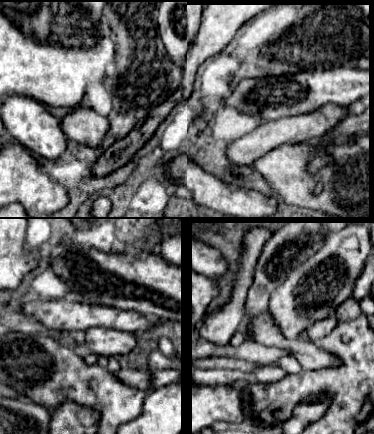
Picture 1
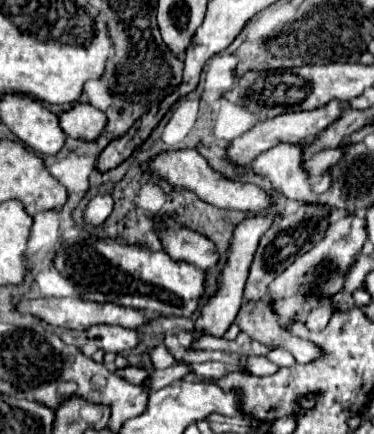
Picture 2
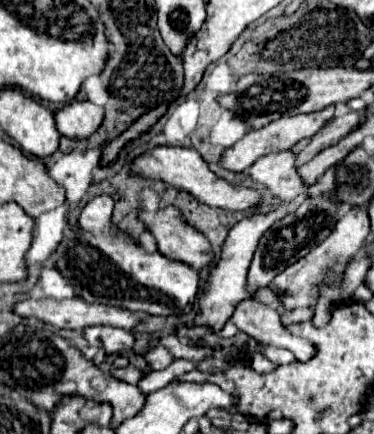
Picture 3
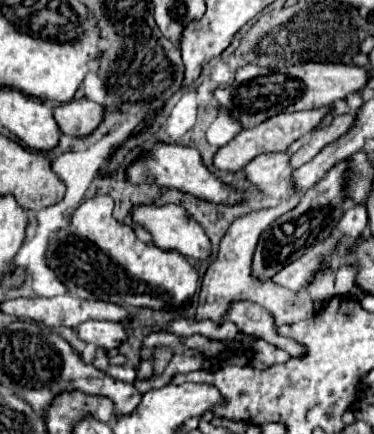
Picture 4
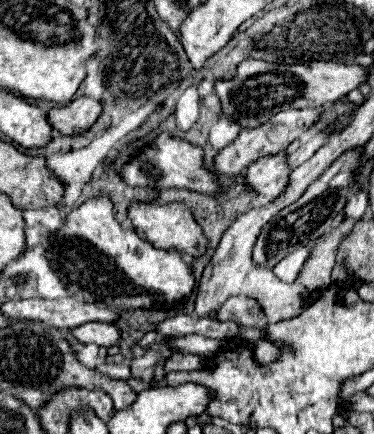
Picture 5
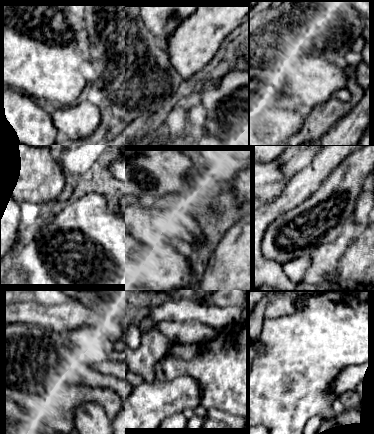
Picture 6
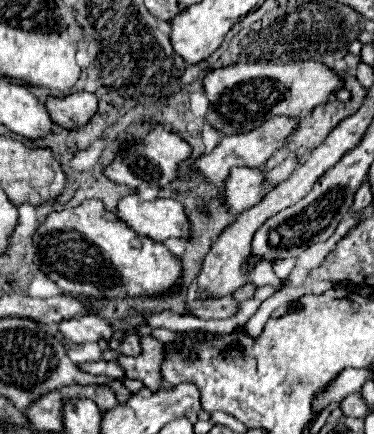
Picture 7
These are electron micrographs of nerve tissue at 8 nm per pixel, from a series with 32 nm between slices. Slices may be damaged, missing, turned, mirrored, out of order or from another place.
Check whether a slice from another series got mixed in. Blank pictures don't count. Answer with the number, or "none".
none

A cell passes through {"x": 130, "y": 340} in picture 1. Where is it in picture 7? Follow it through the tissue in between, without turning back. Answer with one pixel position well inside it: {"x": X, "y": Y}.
{"x": 87, "y": 329}

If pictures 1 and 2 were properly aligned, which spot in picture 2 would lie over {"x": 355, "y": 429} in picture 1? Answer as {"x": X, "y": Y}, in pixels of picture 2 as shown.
{"x": 351, "y": 424}

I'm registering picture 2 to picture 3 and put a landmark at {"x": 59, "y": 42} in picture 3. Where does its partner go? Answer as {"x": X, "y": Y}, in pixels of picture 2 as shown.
{"x": 57, "y": 47}

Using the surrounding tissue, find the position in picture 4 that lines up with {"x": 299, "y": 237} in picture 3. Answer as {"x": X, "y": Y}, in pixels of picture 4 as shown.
{"x": 297, "y": 237}

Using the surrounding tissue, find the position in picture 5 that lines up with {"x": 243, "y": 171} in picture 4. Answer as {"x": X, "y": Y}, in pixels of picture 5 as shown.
{"x": 248, "y": 171}

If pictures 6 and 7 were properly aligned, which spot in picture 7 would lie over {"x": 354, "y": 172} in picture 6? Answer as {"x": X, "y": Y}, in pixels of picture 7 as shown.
{"x": 350, "y": 172}

